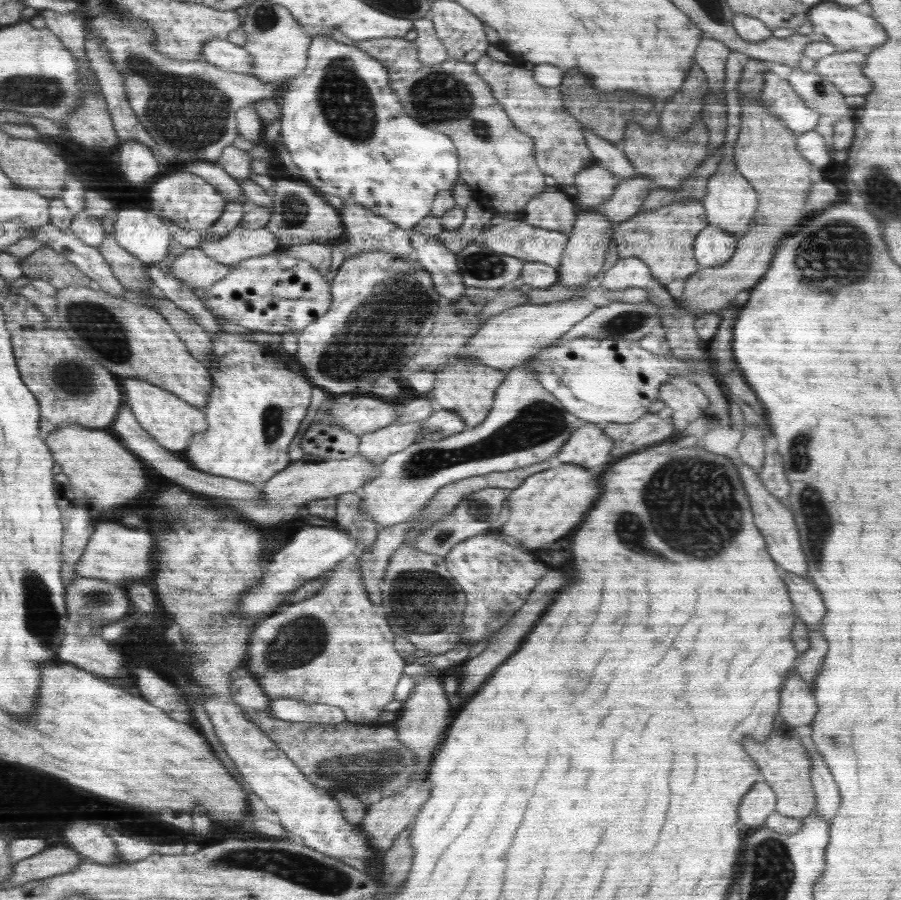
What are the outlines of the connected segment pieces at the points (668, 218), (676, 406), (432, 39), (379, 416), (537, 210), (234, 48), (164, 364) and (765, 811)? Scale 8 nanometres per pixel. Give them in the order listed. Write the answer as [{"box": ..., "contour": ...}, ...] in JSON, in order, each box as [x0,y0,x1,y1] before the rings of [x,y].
[{"box":[612,197,708,286],"contour":[[[688,197],[684,202],[672,202],[652,212],[644,210],[626,222],[614,224],[612,243],[619,259],[634,258],[642,261],[649,269],[653,281],[667,286],[671,282],[688,279],[700,270],[693,256],[693,248],[696,236],[708,224],[701,202]]]},{"box":[659,373,710,422],"contour":[[[675,373],[660,387],[659,400],[671,408],[672,420],[688,422],[700,418],[700,414],[704,414],[704,410],[710,406],[698,385],[686,376],[676,376]]]},{"box":[413,16,447,66],"contour":[[[430,16],[414,20],[413,29],[417,32],[415,42],[418,47],[418,60],[422,64],[434,66],[447,60],[446,48],[438,40]]]},{"box":[329,392,398,437],"contour":[[[366,392],[348,404],[331,403],[329,410],[338,428],[360,437],[396,422],[398,405]]]},{"box":[521,190,577,234],"contour":[[[557,190],[532,197],[521,213],[525,223],[568,234],[574,228],[577,211],[572,197]]]},{"box":[201,38,253,74],"contour":[[[227,38],[206,39],[201,54],[203,62],[209,62],[229,73],[252,74],[253,60],[248,55],[248,51]]]},{"box":[56,285,214,410],"contour":[[[71,285],[59,291],[56,312],[58,319],[56,328],[68,334],[76,344],[90,353],[94,360],[105,365],[110,372],[117,372],[124,378],[138,378],[138,380],[152,382],[158,388],[164,388],[187,404],[205,410],[208,405],[207,401],[210,399],[209,393],[214,388],[210,372],[188,352],[186,345],[174,333],[171,325],[154,308],[147,308],[144,304],[140,304],[138,299],[124,301],[100,290]]]},{"box":[738,779,776,831],"contour":[[[762,779],[754,783],[754,788],[742,798],[742,806],[738,808],[740,826],[746,826],[745,831],[764,827],[766,818],[775,811],[776,793]]]}]

